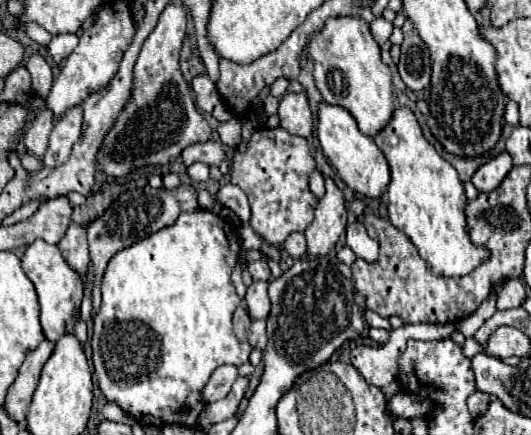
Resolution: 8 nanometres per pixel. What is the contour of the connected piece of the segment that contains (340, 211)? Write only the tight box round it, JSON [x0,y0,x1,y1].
[306,178,346,256]

